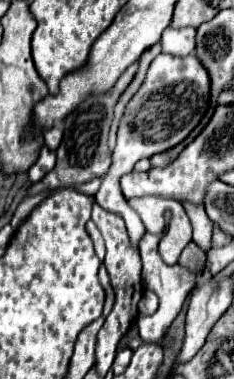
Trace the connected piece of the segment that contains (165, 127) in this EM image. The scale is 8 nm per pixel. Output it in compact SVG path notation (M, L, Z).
M158 55L152 61L142 87L128 103L124 117L120 121L118 143L112 153L112 167L104 175L102 185L94 195L94 201L108 213L116 213L124 219L134 247L138 247L140 237L144 235L144 225L138 213L134 213L134 209L126 203L118 179L124 173L130 173L136 161L140 161L142 157L152 157L156 153L168 151L178 143L182 143L202 121L208 109L208 101L210 101L210 75L206 73L206 67L198 61L196 55L188 55L188 57Z

